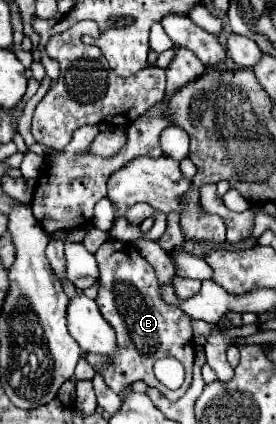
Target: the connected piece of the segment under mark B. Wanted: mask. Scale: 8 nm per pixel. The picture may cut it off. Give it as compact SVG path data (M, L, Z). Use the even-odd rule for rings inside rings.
M108 239L96 253L96 261L100 267L100 293L96 303L100 307L102 317L116 331L118 351L114 359L100 359L86 353L86 361L94 371L102 375L106 385L114 393L122 393L136 381L144 381L148 387L156 387L166 399L178 401L192 383L192 365L194 365L194 345L192 345L192 327L190 317L184 315L178 307L172 307L160 299L158 279L152 271L152 265L136 251L134 243L124 243L116 239ZM162 357L178 359L186 369L186 381L180 389L170 391L154 377L154 361Z

